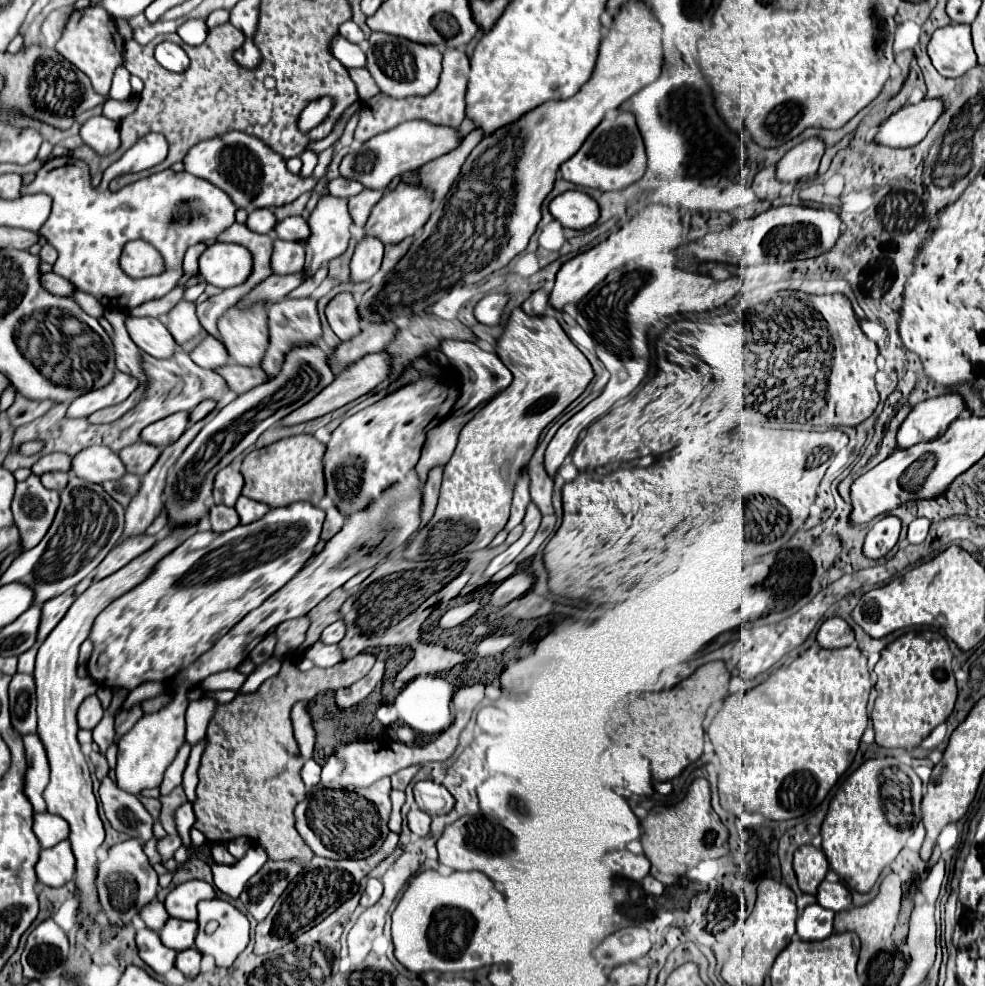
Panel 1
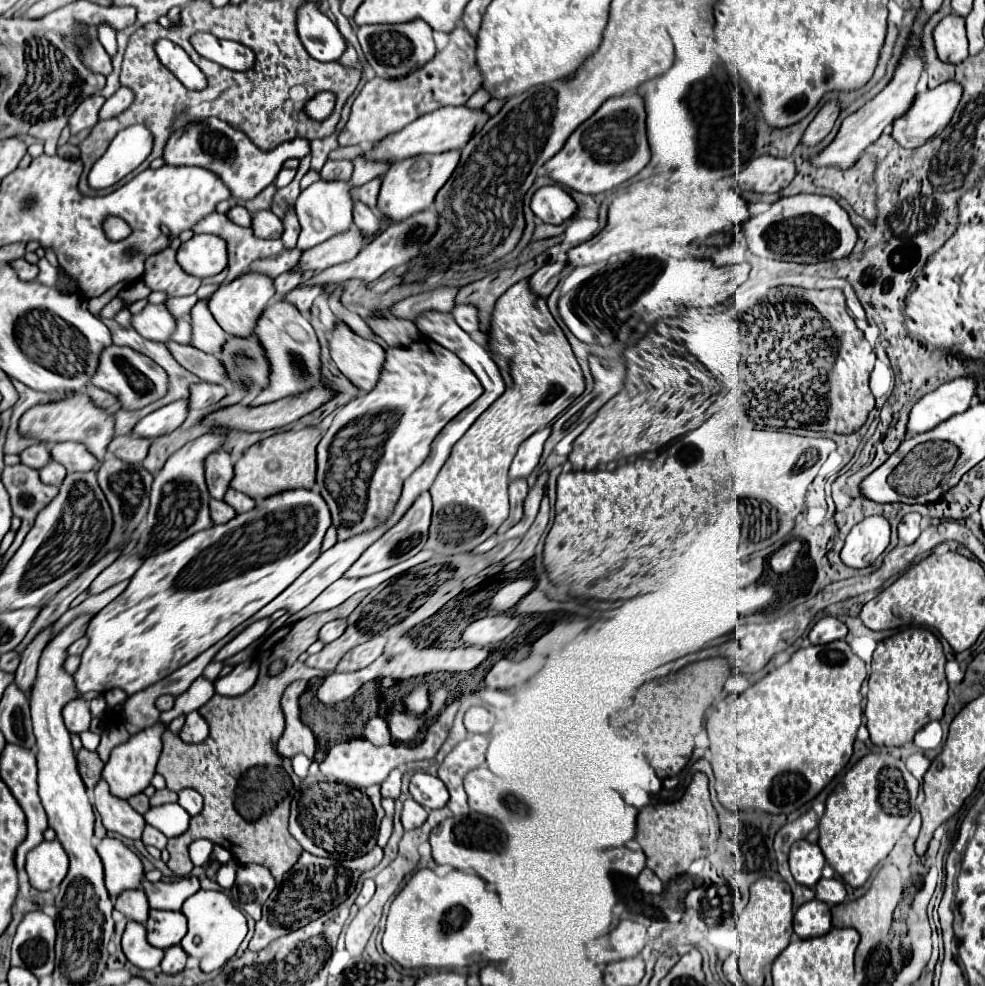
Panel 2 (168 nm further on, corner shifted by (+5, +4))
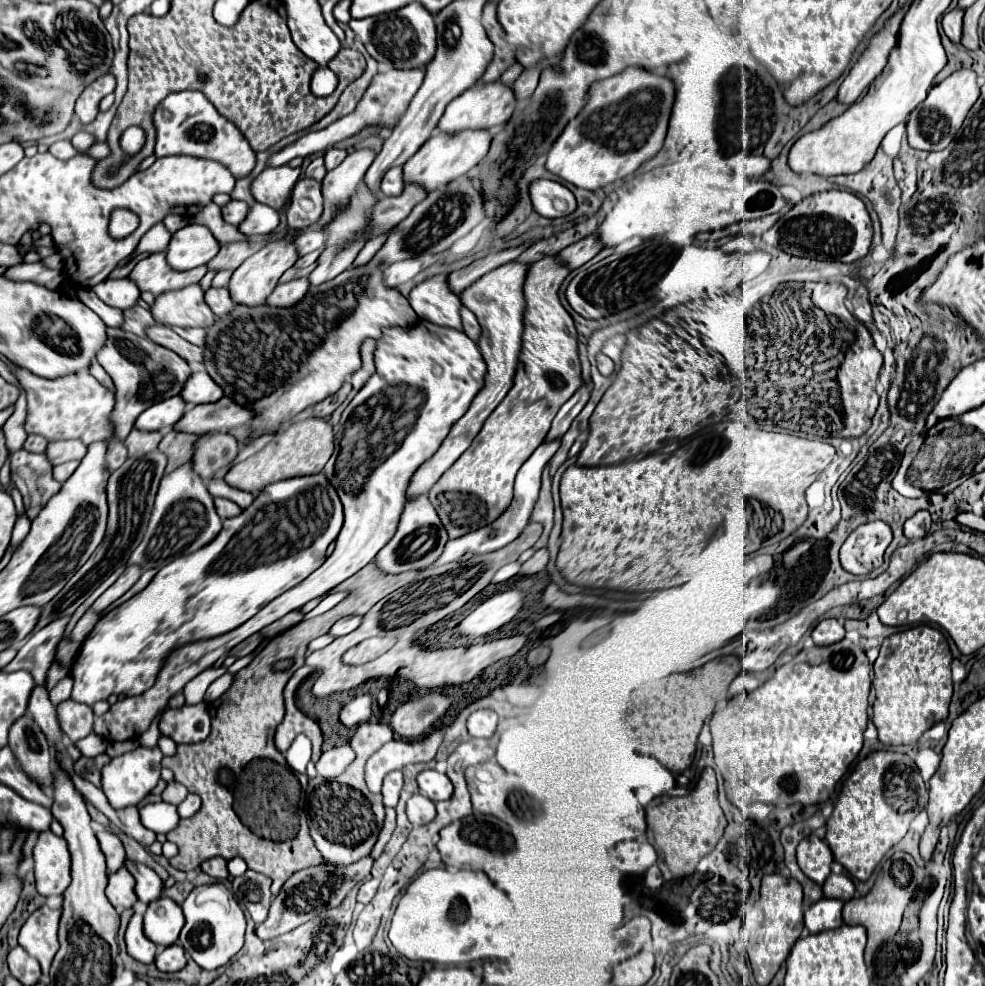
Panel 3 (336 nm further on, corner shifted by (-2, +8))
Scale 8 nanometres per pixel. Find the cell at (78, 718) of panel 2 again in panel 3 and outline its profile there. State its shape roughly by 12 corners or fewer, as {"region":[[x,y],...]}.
{"region":[[75,700],[57,706],[71,742],[91,734],[93,708]]}

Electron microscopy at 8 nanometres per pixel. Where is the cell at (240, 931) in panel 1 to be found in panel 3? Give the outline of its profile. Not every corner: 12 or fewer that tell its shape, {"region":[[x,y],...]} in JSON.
{"region":[[217,882],[193,888],[179,944],[203,970],[241,950],[247,920]]}

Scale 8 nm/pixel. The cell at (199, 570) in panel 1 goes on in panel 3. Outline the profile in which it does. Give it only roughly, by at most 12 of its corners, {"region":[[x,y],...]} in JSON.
{"region":[[323,474],[269,484],[95,624],[93,706],[143,694],[183,642],[253,618],[325,562]]}

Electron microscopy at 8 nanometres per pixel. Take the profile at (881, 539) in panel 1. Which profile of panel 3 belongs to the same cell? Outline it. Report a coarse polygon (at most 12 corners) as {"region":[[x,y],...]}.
{"region":[[867,522],[841,546],[851,574],[883,564],[893,540],[891,526]]}

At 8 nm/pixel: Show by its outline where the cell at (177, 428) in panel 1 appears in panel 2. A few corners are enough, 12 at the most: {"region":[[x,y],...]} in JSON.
{"region":[[188,400],[170,402],[142,418],[132,434],[158,438],[182,426]]}

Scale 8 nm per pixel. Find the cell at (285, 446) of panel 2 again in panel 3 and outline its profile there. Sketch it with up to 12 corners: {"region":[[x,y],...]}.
{"region":[[327,420],[277,432],[231,466],[225,482],[259,494],[265,486],[323,470],[333,454]]}

